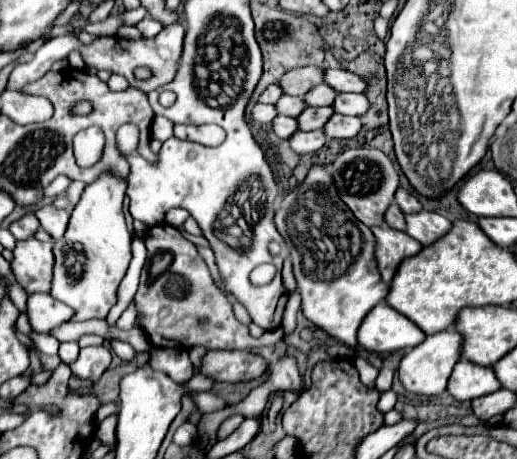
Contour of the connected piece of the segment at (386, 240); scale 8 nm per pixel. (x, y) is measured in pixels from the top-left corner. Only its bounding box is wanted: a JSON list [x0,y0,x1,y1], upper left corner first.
[371,225,423,283]

